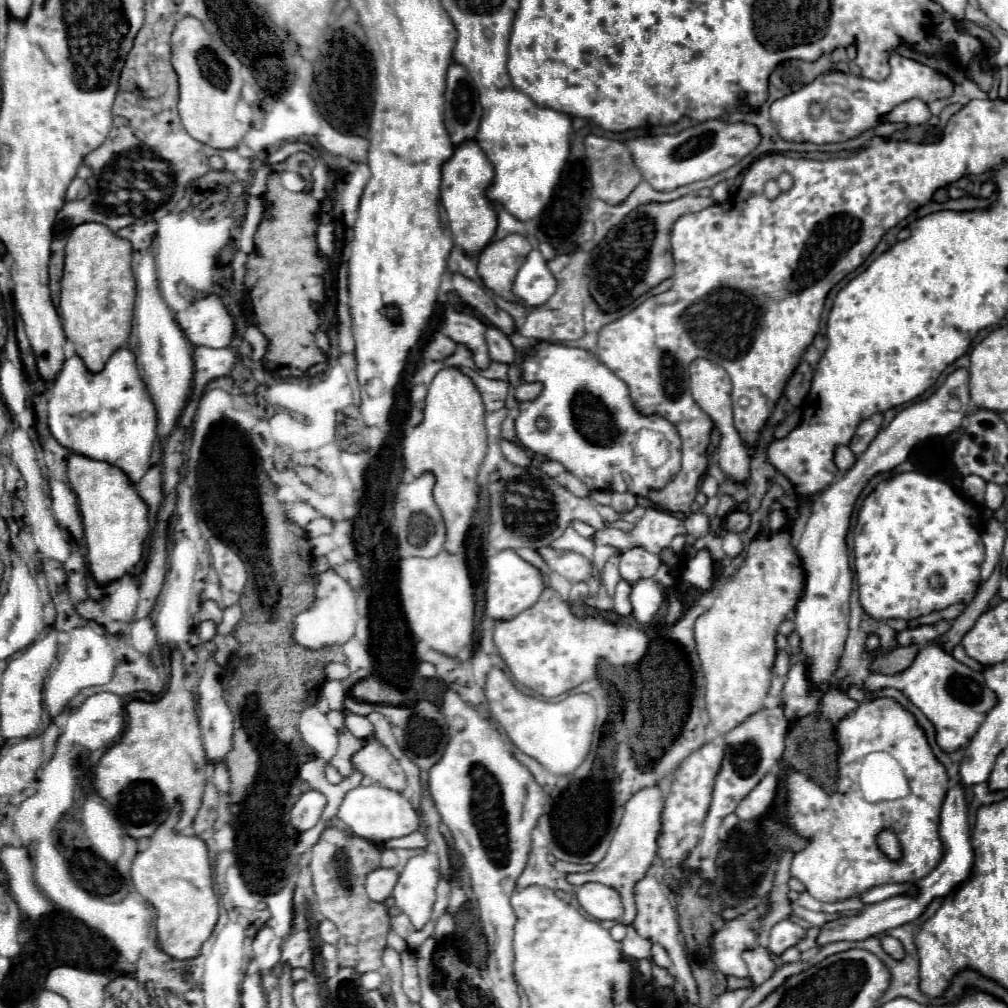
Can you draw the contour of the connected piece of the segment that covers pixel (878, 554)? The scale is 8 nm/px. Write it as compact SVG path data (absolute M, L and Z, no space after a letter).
M900 472L894 474L890 480L880 482L872 494L862 502L862 508L856 518L856 528L854 528L854 566L856 566L856 578L858 578L858 594L860 594L860 604L868 616L874 620L890 620L890 618L902 618L902 620L914 620L932 612L940 612L952 604L970 604L974 596L980 590L980 566L984 562L984 544L980 538L982 532L982 508L968 498L964 498L958 490L954 490L948 482L920 474L920 472Z

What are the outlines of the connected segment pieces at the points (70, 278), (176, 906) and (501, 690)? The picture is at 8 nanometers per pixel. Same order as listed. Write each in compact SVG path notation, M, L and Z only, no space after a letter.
M80 224L68 236L58 313L66 338L76 344L76 354L90 372L100 372L108 358L128 342L136 296L130 260L130 242L112 234L104 224Z
M180 808L150 836L150 844L132 864L134 888L156 908L158 946L176 960L192 960L200 954L200 946L212 934L218 920L218 900L212 890L212 870L206 844L196 836L174 834Z
M492 668L486 680L490 716L506 730L512 744L556 776L570 776L586 760L596 726L596 702L590 694L568 694L562 700L542 700L520 692L510 678Z

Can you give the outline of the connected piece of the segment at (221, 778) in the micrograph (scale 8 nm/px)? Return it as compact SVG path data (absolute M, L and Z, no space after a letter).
M222 760L216 762L216 770L214 770L214 776L212 776L212 782L214 782L214 786L222 794L228 792L228 786L230 786L230 782L228 782L228 770L226 770L226 764Z

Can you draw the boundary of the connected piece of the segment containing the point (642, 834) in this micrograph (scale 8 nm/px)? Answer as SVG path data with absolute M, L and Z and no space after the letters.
M658 786L640 790L636 796L632 796L632 800L628 800L622 822L612 838L612 846L608 848L606 858L600 864L596 864L594 870L582 872L582 874L568 874L566 880L574 886L582 886L586 882L608 884L610 888L620 892L622 902L626 904L626 910L628 910L626 918L628 916L632 918L634 916L634 896L632 896L634 884L644 878L648 866L656 858L656 838L660 834L660 812L662 812L662 790Z

